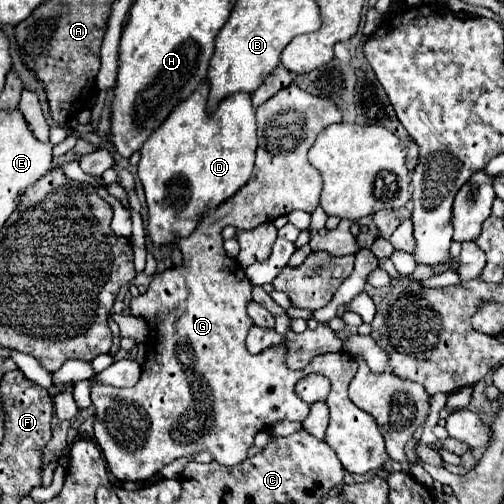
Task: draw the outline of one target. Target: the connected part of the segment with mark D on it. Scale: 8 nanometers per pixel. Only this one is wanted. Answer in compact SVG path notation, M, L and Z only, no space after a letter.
M207 82L197 88L191 98L183 100L169 118L149 136L149 140L141 148L141 162L139 162L139 180L145 188L147 208L149 208L149 222L147 222L147 234L155 246L173 244L177 238L189 236L197 224L201 222L201 216L213 208L217 208L221 202L229 200L229 196L235 196L243 184L253 174L255 166L255 150L257 150L257 134L255 134L255 108L251 106L251 96L245 92L239 92L235 96L225 98L213 114L207 114L207 94L209 86Z

